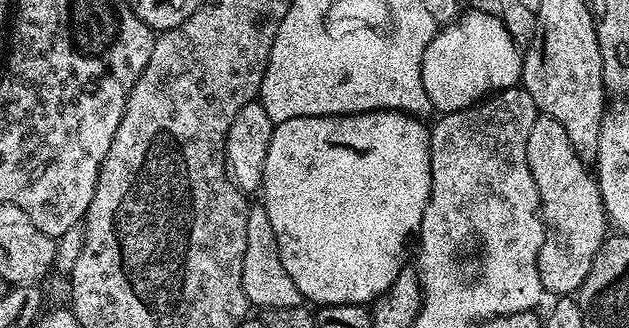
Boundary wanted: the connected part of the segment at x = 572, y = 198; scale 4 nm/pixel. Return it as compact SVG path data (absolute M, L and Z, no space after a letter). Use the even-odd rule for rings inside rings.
M540 115L536 123L532 123L532 131L528 134L528 167L532 171L532 179L536 179L536 191L540 195L542 221L546 224L544 247L540 249L538 266L540 267L540 281L547 294L574 295L582 288L584 279L596 259L596 251L605 243L608 236L608 218L602 196L598 190L598 183L593 172L588 170L587 162L580 159L580 155L572 147L564 127L556 123L556 119Z

